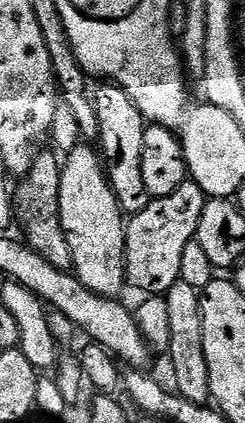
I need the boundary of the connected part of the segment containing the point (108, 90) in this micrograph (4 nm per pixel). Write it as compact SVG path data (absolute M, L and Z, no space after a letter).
M104 83L101 86L101 89L97 88L94 93L98 123L100 124L98 145L106 158L107 164L109 166L112 164L114 168L120 169L117 171L116 177L114 173L114 188L116 198L120 201L121 210L125 214L135 215L141 213L154 199L146 191L146 187L142 183L142 175L138 171L132 171L132 174L128 177L127 171L124 170L130 168L131 165L133 168L134 163L139 162L140 152L142 151L142 135L146 128L146 122L142 111L138 111L134 99L130 99L130 95L126 95L124 89L111 83Z

